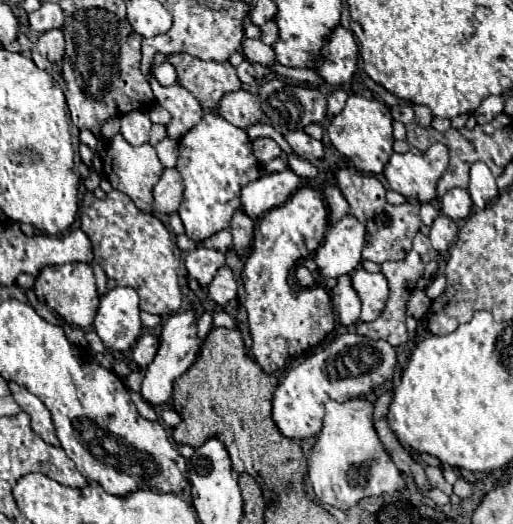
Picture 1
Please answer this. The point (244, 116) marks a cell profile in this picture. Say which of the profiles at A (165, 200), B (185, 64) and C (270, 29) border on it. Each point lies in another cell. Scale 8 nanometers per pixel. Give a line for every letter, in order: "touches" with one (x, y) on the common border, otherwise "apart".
A: apart
B: touches (224, 94)
C: apart

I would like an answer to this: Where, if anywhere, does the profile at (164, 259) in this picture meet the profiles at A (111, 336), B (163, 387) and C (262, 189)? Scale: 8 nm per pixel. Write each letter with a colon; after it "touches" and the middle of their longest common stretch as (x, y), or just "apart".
A: touches (135, 291)
B: touches (171, 314)
C: apart

